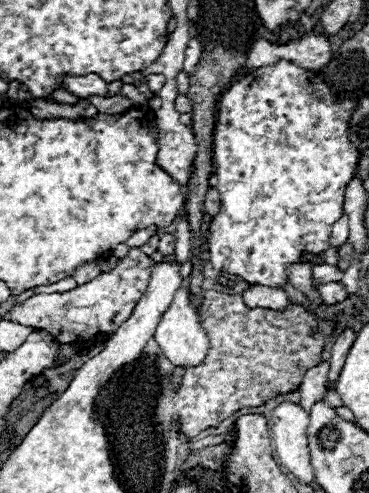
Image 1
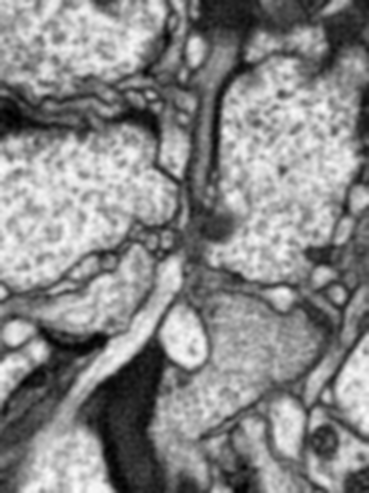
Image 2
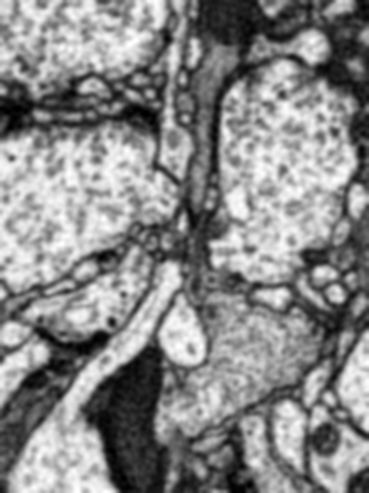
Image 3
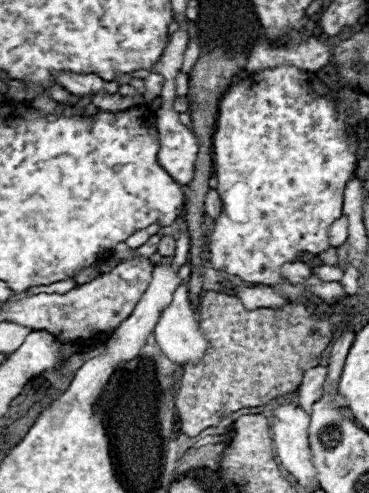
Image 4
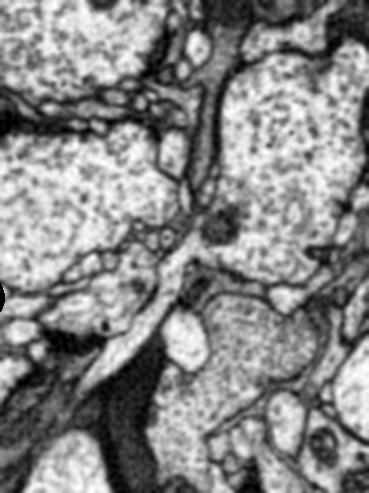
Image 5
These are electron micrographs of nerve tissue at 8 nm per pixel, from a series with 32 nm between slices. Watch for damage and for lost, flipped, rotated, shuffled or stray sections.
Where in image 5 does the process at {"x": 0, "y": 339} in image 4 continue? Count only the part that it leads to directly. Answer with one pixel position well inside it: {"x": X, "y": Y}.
{"x": 19, "y": 333}

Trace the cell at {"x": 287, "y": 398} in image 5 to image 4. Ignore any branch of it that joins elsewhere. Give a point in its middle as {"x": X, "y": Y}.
{"x": 290, "y": 429}

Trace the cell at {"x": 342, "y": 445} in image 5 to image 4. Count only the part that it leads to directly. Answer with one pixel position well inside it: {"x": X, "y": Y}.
{"x": 352, "y": 466}

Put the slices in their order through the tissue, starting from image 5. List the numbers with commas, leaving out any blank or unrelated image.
5, 2, 3, 1, 4

